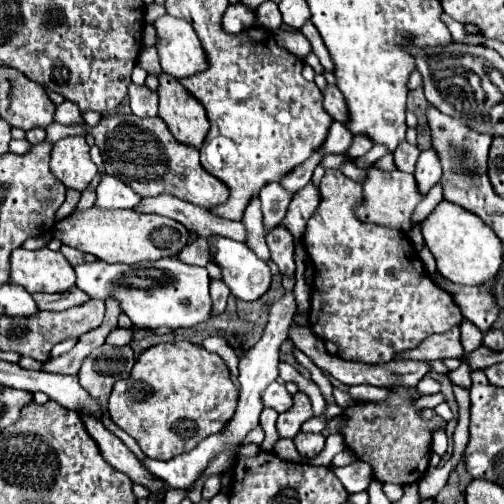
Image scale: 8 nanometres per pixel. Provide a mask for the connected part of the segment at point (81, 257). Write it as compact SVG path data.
M61 246L61 254L69 260L69 264L81 264L81 262L91 262L91 260L97 260L93 254L85 254L85 252L81 252L81 250L75 250L75 248L71 248L71 246Z

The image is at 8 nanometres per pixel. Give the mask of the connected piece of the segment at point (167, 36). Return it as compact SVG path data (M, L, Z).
M165 14L157 18L153 26L157 30L155 48L159 52L163 72L175 78L185 78L207 68L201 42L187 20Z

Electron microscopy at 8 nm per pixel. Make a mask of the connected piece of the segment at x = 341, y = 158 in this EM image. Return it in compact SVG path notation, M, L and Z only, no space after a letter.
M337 154L337 156L323 156L321 158L321 166L323 168L341 168L343 164L347 162L353 162L355 164L355 158L347 156L347 154Z

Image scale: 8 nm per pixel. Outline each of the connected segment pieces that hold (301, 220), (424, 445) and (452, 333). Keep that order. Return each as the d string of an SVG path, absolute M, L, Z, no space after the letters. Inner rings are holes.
M309 182L305 188L301 188L299 192L293 194L287 214L283 218L285 220L283 226L293 236L303 236L305 224L311 218L311 214L317 210L317 206L319 206L319 188L313 182Z
M391 388L393 394L385 402L361 402L343 412L345 426L341 430L345 444L355 456L373 466L373 478L379 482L393 484L413 484L417 482L429 466L431 434L437 426L445 422L435 416L431 422L425 422L421 414L411 404L411 398L419 396L415 388Z
M451 328L445 334L433 334L427 340L423 340L421 346L413 350L395 354L395 360L445 360L445 358L459 358L463 354L461 340L459 340L459 328Z

